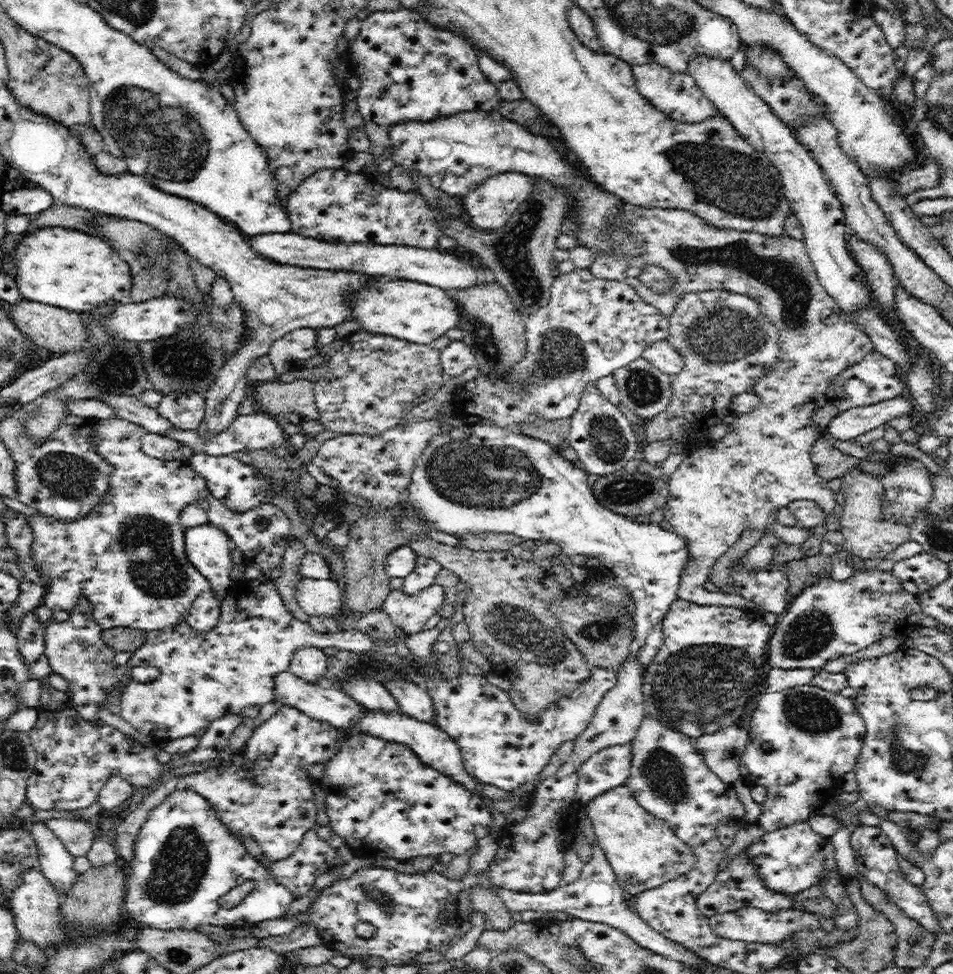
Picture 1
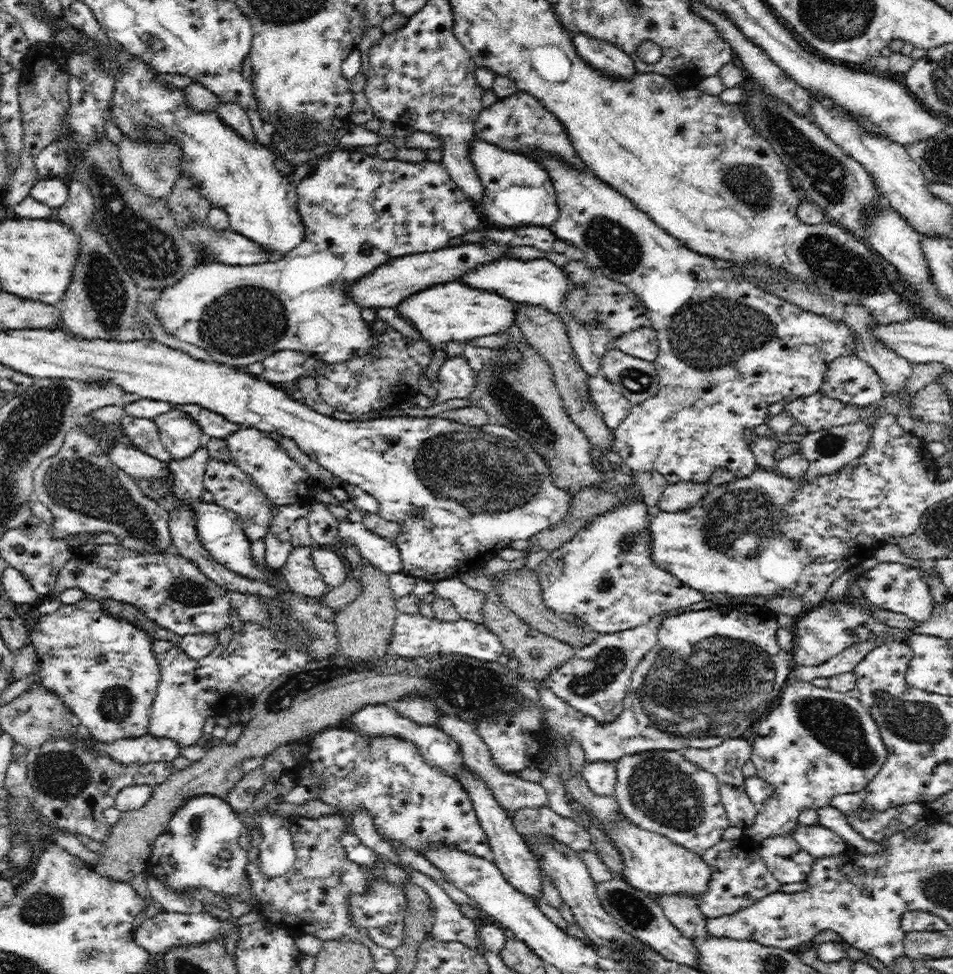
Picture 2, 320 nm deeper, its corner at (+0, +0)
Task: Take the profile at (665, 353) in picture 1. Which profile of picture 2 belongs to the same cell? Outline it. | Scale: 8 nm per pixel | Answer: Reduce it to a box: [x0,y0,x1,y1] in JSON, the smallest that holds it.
[615,325,660,363]

